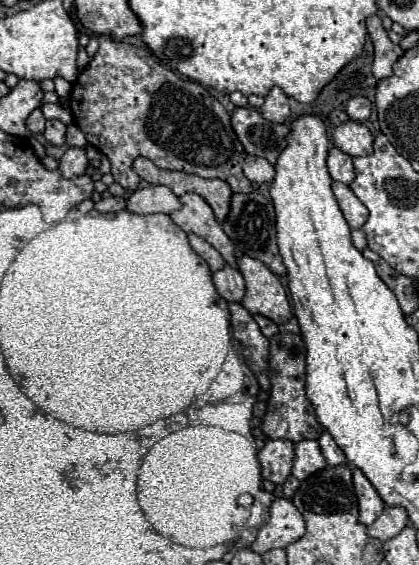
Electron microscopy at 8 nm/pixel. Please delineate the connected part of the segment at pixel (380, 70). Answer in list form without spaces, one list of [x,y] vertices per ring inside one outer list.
[[[371,16],[367,18],[367,30],[369,30],[369,36],[373,40],[373,46],[375,46],[375,60],[373,60],[373,76],[377,80],[383,80],[383,78],[389,78],[393,74],[391,66],[403,56],[403,48],[401,46],[395,46],[387,32],[383,30],[381,26],[381,18],[379,16]]]

